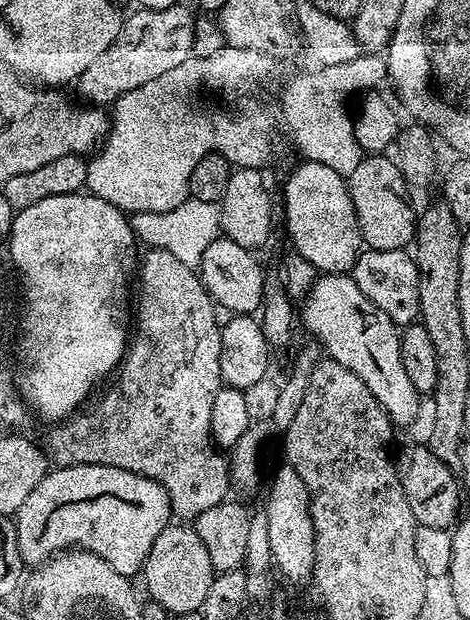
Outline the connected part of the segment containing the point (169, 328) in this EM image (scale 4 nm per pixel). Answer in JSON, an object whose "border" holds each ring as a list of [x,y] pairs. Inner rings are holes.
{"border":[[[148,249],[144,251],[144,264],[140,267],[140,296],[134,299],[134,330],[130,335],[128,350],[123,363],[118,368],[115,376],[116,384],[100,399],[100,404],[93,411],[81,410],[71,417],[55,424],[48,435],[46,451],[53,464],[62,467],[73,467],[76,463],[97,463],[98,465],[110,465],[118,469],[126,469],[130,473],[138,473],[158,481],[168,491],[172,502],[173,512],[177,516],[185,515],[185,520],[195,520],[198,513],[206,513],[206,509],[214,509],[214,505],[225,502],[230,495],[228,482],[228,460],[223,454],[218,453],[212,441],[210,429],[210,412],[214,409],[214,397],[220,392],[222,382],[219,373],[219,347],[221,327],[215,324],[214,300],[200,284],[199,274],[193,268],[187,267],[178,259],[172,257],[166,251]]]}

